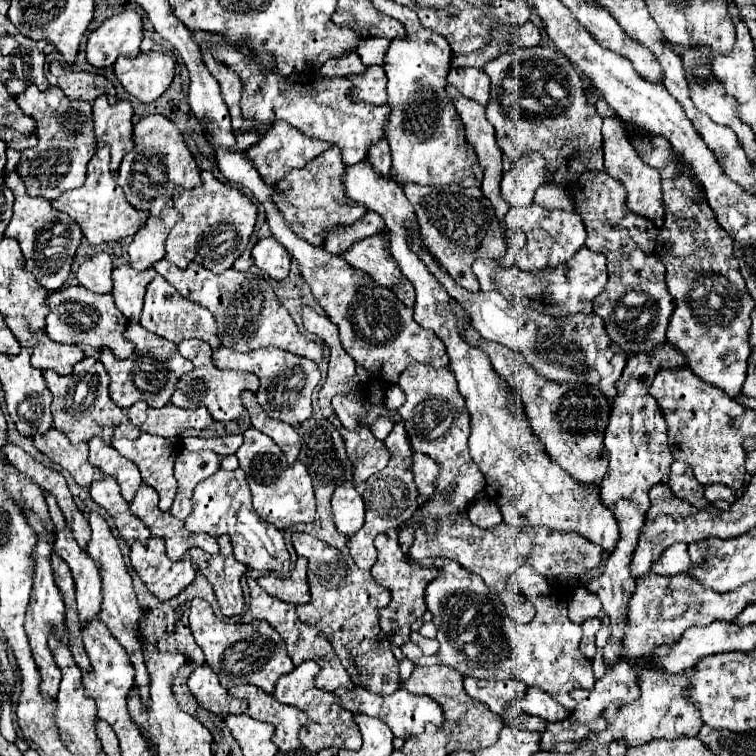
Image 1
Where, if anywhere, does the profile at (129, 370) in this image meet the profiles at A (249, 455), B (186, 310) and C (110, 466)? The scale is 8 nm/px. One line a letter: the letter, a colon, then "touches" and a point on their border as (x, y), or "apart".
A: apart
B: touches (157, 334)
C: apart

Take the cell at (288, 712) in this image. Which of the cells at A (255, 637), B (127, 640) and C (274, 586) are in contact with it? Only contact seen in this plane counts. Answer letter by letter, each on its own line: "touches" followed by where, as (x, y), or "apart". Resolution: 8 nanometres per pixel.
A: touches (253, 685)
B: apart
C: apart

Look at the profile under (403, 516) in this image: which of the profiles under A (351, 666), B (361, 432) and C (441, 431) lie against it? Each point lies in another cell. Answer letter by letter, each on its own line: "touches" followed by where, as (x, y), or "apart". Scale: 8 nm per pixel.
A: touches (362, 568)
B: touches (385, 466)
C: touches (407, 436)

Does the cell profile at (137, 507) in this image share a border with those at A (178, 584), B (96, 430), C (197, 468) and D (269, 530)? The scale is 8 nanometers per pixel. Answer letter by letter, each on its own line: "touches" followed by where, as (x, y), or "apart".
A: touches (165, 549)
B: apart
C: touches (175, 516)
D: touches (198, 532)

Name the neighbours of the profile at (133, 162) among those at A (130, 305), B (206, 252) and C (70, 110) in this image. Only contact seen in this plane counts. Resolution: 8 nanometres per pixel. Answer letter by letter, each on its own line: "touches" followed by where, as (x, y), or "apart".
A: touches (138, 269)
B: touches (175, 206)
C: apart

